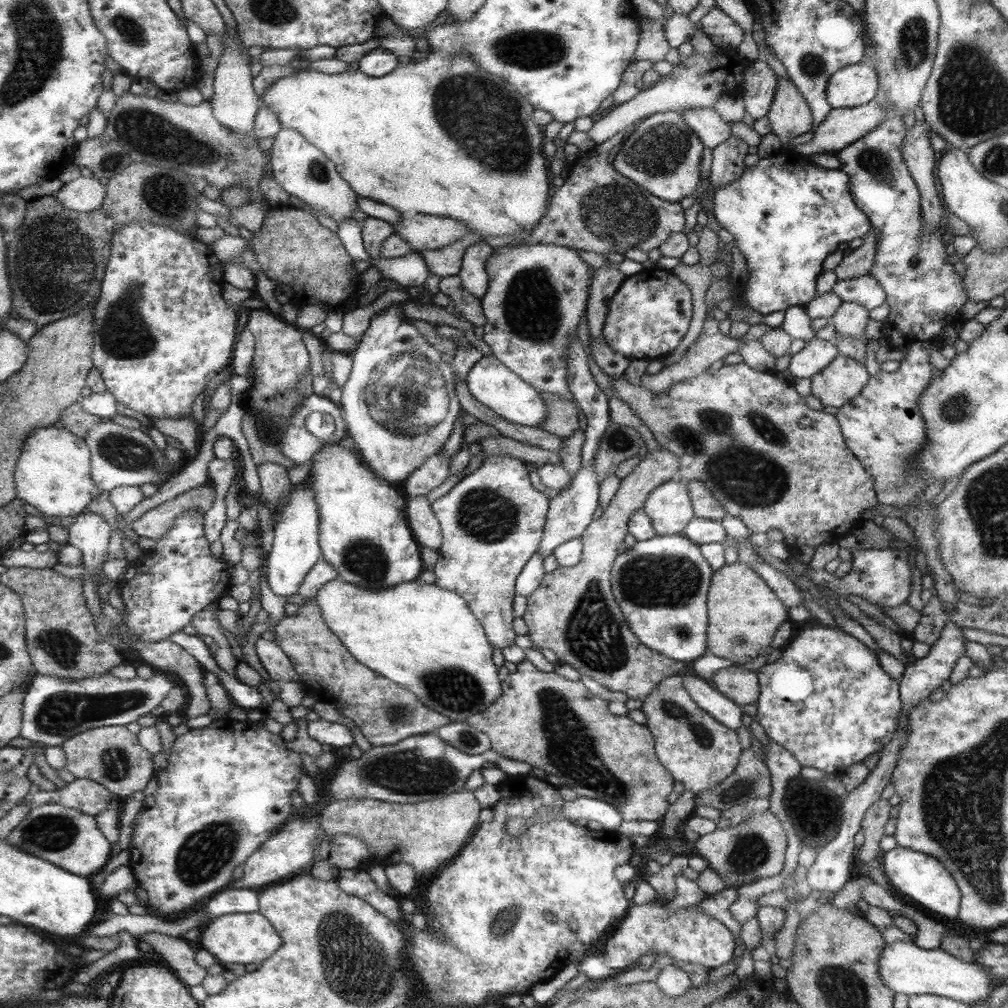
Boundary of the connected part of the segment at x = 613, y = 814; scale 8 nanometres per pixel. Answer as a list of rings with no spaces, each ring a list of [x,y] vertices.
[[[575,797],[573,800],[564,801],[561,807],[561,816],[567,820],[585,818],[585,820],[595,820],[601,825],[604,831],[615,831],[622,818],[619,810],[597,799],[585,797]]]

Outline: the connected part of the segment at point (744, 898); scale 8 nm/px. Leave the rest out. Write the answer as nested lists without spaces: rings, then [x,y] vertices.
[[[780,874],[737,887],[737,898],[728,907],[732,918],[740,924],[751,919],[758,912],[757,898],[772,890],[782,890],[786,880],[787,875]]]

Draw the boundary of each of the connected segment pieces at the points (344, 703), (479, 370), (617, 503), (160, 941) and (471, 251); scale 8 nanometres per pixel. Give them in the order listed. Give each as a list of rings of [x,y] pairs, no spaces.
[[[306,600],[299,605],[294,616],[285,615],[273,626],[268,618],[264,622],[253,624],[245,634],[245,644],[240,645],[240,648],[245,664],[261,676],[257,691],[264,704],[261,707],[263,709],[275,699],[268,688],[270,676],[254,649],[255,638],[259,638],[263,632],[273,633],[273,641],[287,656],[304,688],[315,694],[316,700],[333,705],[341,716],[349,718],[373,747],[392,745],[415,734],[434,733],[439,727],[452,722],[446,716],[427,708],[409,689],[386,680],[384,676],[355,660],[347,651],[346,645],[326,625],[315,600]]]
[[[482,356],[466,373],[466,386],[471,396],[507,422],[535,427],[545,418],[543,395],[495,357]]]
[[[659,446],[653,452],[645,454],[631,472],[620,479],[618,489],[613,495],[605,511],[597,519],[593,519],[580,534],[582,541],[582,559],[575,567],[557,568],[552,574],[542,579],[538,588],[526,598],[525,613],[521,616],[527,626],[527,638],[531,645],[549,648],[555,654],[557,661],[571,666],[580,675],[590,676],[601,686],[612,692],[623,692],[629,699],[644,702],[652,690],[659,683],[663,683],[670,676],[682,676],[683,671],[690,670],[690,662],[674,661],[671,657],[663,656],[654,649],[647,648],[638,637],[630,632],[626,620],[622,616],[621,608],[613,596],[613,586],[610,584],[610,568],[618,557],[617,547],[623,543],[627,528],[627,520],[631,512],[642,508],[647,495],[667,480],[677,479],[681,461],[667,448]]]
[[[145,932],[135,938],[136,942],[146,942],[167,967],[174,969],[175,976],[188,987],[197,986],[206,977],[205,969],[195,963],[195,952],[180,937],[170,937],[157,932]]]
[[[480,240],[474,245],[467,246],[461,258],[457,275],[463,288],[477,298],[481,298],[486,292],[488,277],[484,263],[491,252],[493,252],[491,246]]]

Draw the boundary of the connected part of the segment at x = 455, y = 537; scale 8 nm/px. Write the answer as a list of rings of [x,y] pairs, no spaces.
[[[511,455],[487,457],[471,473],[463,476],[443,496],[429,502],[431,511],[441,530],[438,559],[433,566],[433,574],[438,588],[457,593],[469,605],[469,610],[477,618],[486,632],[486,639],[497,648],[507,648],[514,644],[512,630],[512,604],[514,585],[525,562],[538,550],[542,538],[543,522],[547,514],[547,496],[533,490],[525,466]]]

